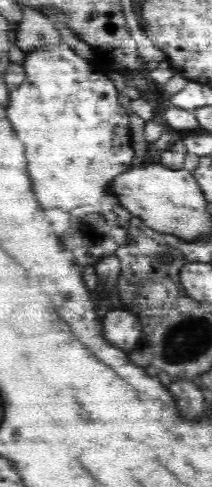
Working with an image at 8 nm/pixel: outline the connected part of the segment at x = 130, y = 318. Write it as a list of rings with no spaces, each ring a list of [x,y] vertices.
[[[120,307],[109,311],[102,321],[104,341],[114,349],[120,349],[124,353],[131,352],[137,346],[142,333],[139,321],[135,315]]]

